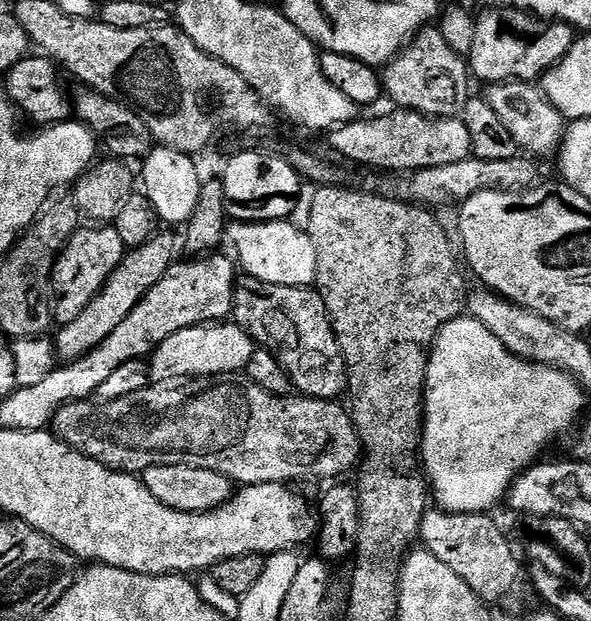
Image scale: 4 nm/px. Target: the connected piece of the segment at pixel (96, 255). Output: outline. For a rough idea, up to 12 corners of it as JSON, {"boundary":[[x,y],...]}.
{"boundary":[[84,226],[52,271],[52,315],[74,322],[122,262],[114,226]]}

